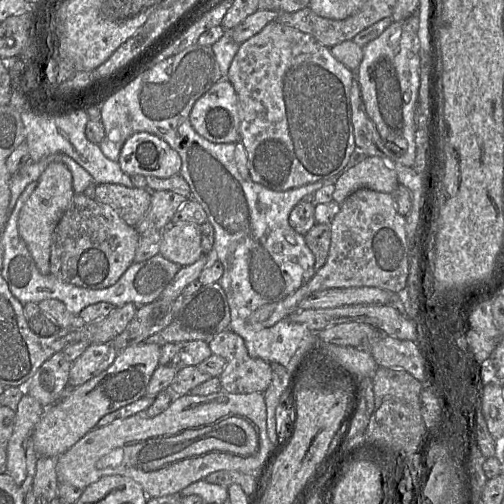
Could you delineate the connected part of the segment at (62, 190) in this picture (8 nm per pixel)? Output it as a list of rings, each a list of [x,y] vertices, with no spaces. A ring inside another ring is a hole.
[[[53,162],[42,172],[37,187],[19,212],[19,234],[25,242],[37,269],[43,275],[50,274],[51,240],[54,229],[74,195],[70,170],[63,163]]]

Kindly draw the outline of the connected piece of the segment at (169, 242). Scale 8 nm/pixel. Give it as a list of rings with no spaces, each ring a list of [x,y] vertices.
[[[192,222],[170,224],[163,230],[159,253],[180,267],[195,263],[204,254],[200,225]]]

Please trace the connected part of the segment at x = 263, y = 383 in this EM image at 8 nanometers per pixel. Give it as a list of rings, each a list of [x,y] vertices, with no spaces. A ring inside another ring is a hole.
[[[231,329],[217,334],[209,347],[212,354],[226,361],[219,377],[223,390],[233,394],[263,393],[270,385],[272,362],[251,357],[243,338]]]

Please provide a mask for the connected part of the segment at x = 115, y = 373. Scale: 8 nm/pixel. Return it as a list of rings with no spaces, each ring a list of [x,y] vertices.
[[[140,343],[120,351],[114,362],[102,373],[73,388],[55,404],[47,408],[32,434],[36,454],[58,458],[69,450],[85,434],[96,428],[99,420],[146,394],[155,369],[160,365],[161,346],[156,343]]]

